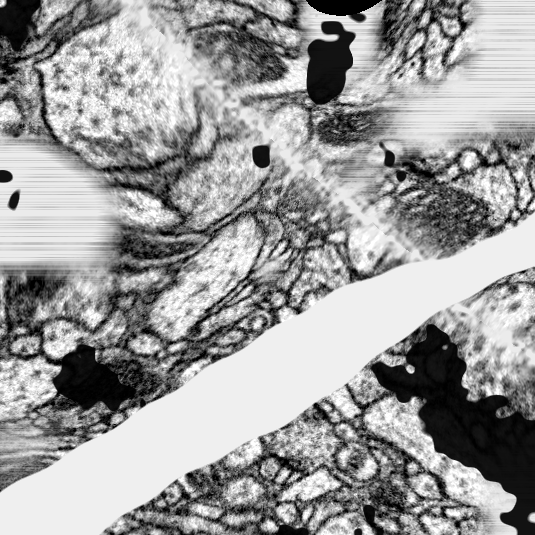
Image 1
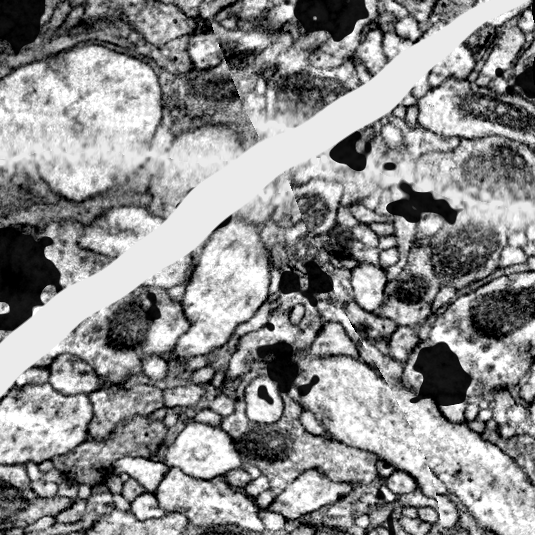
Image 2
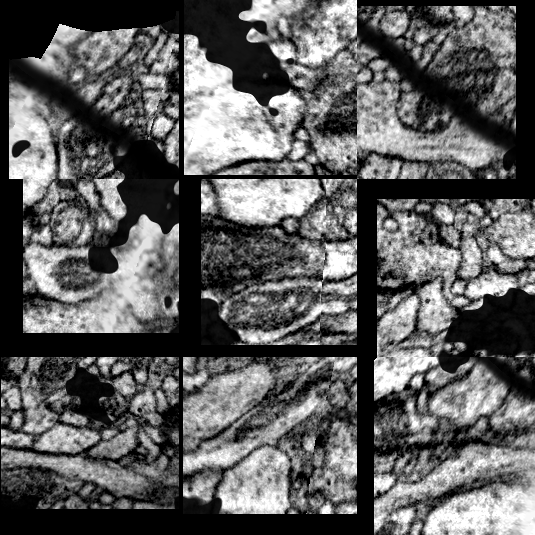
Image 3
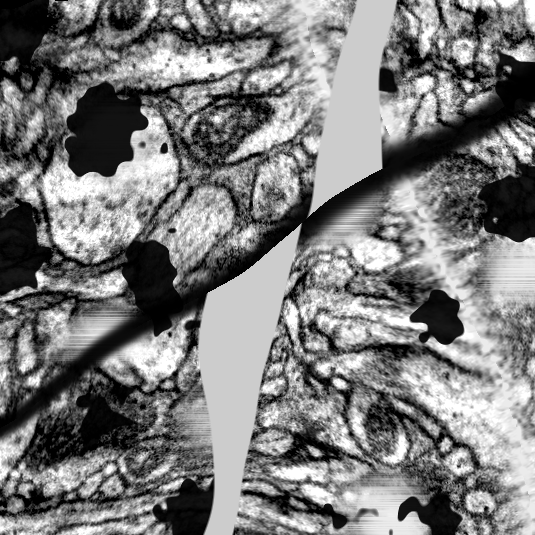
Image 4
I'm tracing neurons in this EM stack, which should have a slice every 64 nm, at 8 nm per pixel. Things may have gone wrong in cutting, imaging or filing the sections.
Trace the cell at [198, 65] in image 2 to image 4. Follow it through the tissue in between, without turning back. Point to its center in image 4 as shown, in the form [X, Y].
[192, 98]

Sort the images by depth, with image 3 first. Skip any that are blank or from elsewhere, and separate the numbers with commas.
3, 4, 1, 2

